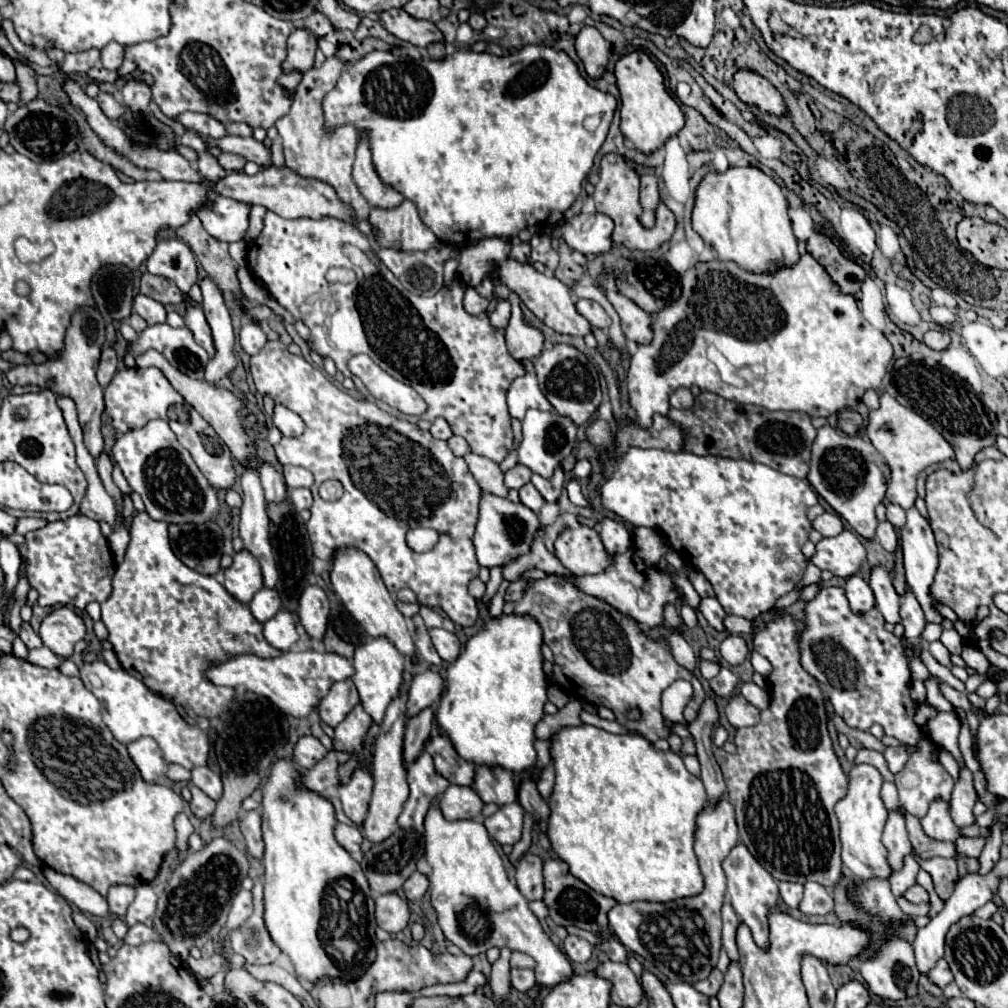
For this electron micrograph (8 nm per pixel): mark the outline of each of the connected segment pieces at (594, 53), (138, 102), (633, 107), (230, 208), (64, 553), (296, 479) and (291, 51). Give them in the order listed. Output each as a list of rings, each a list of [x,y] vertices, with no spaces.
[[[584,26],[576,36],[576,52],[584,62],[586,74],[590,78],[600,78],[606,70],[610,44],[602,38],[602,34],[594,26]]]
[[[132,80],[132,82],[126,82],[122,86],[122,98],[124,98],[124,104],[132,110],[132,112],[144,112],[152,94],[150,94],[150,88],[146,82],[142,80]]]
[[[634,50],[622,56],[614,68],[616,84],[620,90],[620,130],[622,134],[634,142],[634,146],[642,152],[652,152],[660,148],[670,136],[678,134],[684,126],[684,112],[676,98],[664,86],[664,76],[654,64],[654,60],[644,50]]]
[[[212,194],[210,198],[214,200],[212,210],[198,212],[208,234],[224,242],[242,240],[244,232],[248,230],[248,216],[250,216],[252,206],[232,200],[232,198],[218,196],[218,194]]]
[[[72,516],[28,532],[26,544],[18,546],[18,552],[28,560],[28,580],[40,592],[38,604],[42,607],[66,604],[86,608],[92,600],[104,602],[112,592],[112,576],[116,570],[112,552],[100,532],[100,524],[88,516]]]
[[[284,466],[284,478],[286,478],[288,488],[300,488],[300,486],[310,488],[314,482],[312,472],[302,466]]]
[[[296,28],[288,38],[288,56],[284,62],[284,72],[310,70],[314,64],[316,48],[318,48],[318,38],[306,28]]]

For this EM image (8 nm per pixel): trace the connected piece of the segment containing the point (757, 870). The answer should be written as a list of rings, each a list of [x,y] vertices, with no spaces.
[[[738,842],[730,850],[730,854],[722,862],[722,868],[726,872],[726,882],[728,882],[728,892],[726,894],[728,894],[730,904],[738,912],[740,920],[750,926],[756,944],[760,944],[762,948],[766,948],[768,946],[768,920],[766,920],[766,914],[778,902],[778,886],[776,886],[776,880],[770,876],[770,872],[766,872],[758,864],[758,860],[748,852],[748,848],[742,842]]]

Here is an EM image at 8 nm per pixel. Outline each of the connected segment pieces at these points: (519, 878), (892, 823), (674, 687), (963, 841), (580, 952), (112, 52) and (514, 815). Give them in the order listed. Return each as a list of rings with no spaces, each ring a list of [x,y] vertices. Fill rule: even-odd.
[[[524,854],[516,866],[516,884],[526,900],[544,896],[544,862],[536,854]]]
[[[900,810],[890,812],[886,828],[884,828],[882,842],[884,842],[884,846],[890,852],[888,862],[892,864],[894,870],[900,870],[904,856],[912,850],[910,838],[908,838],[908,830],[906,830],[906,820],[904,820],[904,814]]]
[[[676,680],[667,687],[661,697],[662,714],[676,724],[686,726],[683,711],[693,694],[691,684],[685,680]]]
[[[976,836],[976,838],[956,838],[954,846],[956,846],[956,858],[978,858],[980,852],[984,850],[986,838],[984,836]]]
[[[568,936],[564,940],[564,950],[566,950],[566,956],[570,956],[572,962],[586,962],[592,954],[590,942],[586,942],[580,936]]]
[[[106,44],[102,48],[102,64],[104,68],[108,70],[118,70],[122,66],[122,60],[124,60],[124,46],[122,44]]]
[[[518,802],[504,804],[498,808],[496,814],[482,820],[492,840],[498,844],[514,844],[522,836],[522,824],[524,824],[524,810]]]

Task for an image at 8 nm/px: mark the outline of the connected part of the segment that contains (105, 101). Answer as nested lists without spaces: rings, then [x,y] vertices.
[[[100,92],[98,94],[98,104],[100,104],[100,108],[102,108],[102,112],[108,116],[108,118],[112,118],[112,120],[118,120],[122,114],[124,114],[124,108],[122,108],[122,104],[112,96],[112,94],[106,94],[106,92]]]

